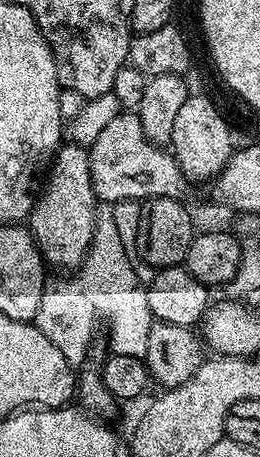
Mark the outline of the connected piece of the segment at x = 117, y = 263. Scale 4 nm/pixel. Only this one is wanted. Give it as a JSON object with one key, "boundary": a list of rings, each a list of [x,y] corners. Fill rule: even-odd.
{"boundary":[[[101,207],[101,208],[97,209],[97,218],[95,219],[95,225],[93,227],[93,241],[91,242],[91,244],[89,244],[89,251],[88,251],[88,253],[85,254],[83,260],[80,262],[79,268],[76,270],[76,272],[78,271],[78,273],[75,274],[74,277],[67,278],[66,281],[53,281],[53,282],[50,283],[50,285],[49,285],[49,282],[48,282],[48,284],[46,284],[44,286],[44,288],[42,288],[41,298],[39,299],[39,311],[37,312],[37,315],[36,315],[36,318],[35,318],[35,324],[37,326],[37,329],[39,331],[43,331],[43,335],[47,335],[47,339],[51,339],[51,343],[55,343],[55,347],[59,347],[59,351],[63,351],[63,359],[67,359],[67,363],[69,365],[74,366],[74,367],[80,367],[80,366],[84,365],[86,360],[87,360],[87,350],[90,348],[90,345],[91,345],[91,342],[89,342],[89,332],[92,331],[93,324],[96,323],[97,317],[109,317],[109,337],[110,337],[111,340],[113,340],[113,347],[111,347],[113,353],[118,353],[119,355],[133,355],[135,357],[140,357],[142,359],[145,358],[145,356],[147,355],[147,335],[151,335],[151,327],[153,326],[153,323],[154,323],[154,320],[155,320],[155,318],[151,315],[151,309],[149,307],[147,307],[147,303],[145,302],[146,286],[143,284],[143,281],[142,281],[142,285],[141,285],[140,279],[137,278],[137,269],[136,269],[135,266],[133,266],[134,258],[131,256],[131,253],[130,253],[131,258],[129,258],[129,253],[128,253],[127,250],[125,250],[125,237],[124,237],[123,234],[121,234],[121,229],[120,229],[119,226],[117,226],[117,221],[116,221],[115,218],[113,218],[113,213],[109,209],[112,209],[112,208]]]}

